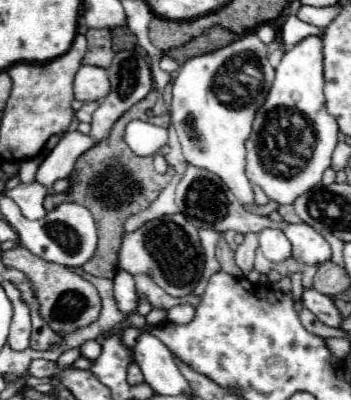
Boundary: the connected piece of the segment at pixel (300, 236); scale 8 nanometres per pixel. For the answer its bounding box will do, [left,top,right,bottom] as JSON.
[286,225,332,265]

